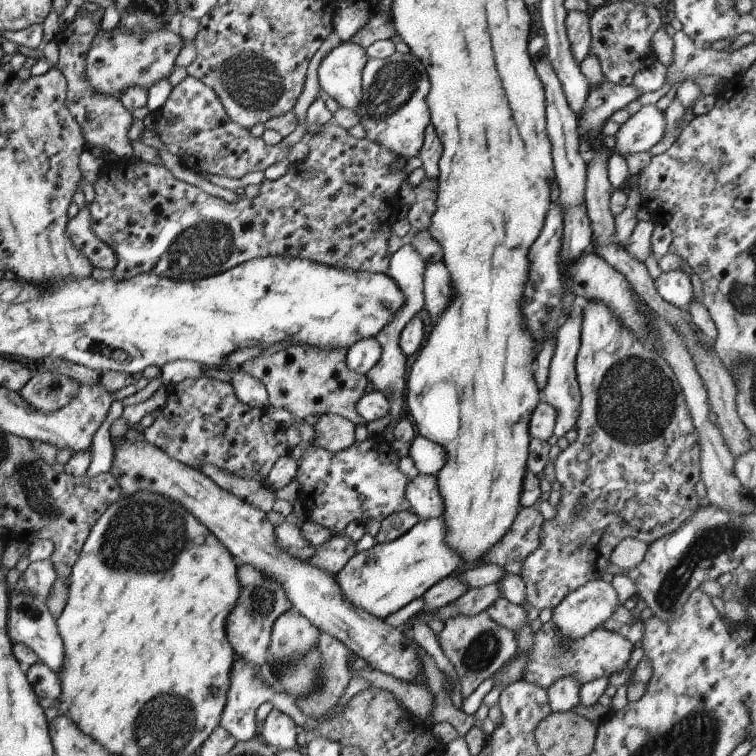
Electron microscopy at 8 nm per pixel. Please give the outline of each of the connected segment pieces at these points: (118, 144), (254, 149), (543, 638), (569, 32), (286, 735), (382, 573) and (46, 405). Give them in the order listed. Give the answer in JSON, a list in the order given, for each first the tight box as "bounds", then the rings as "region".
[{"bounds":[54,8,132,159],"region":[[[102,8],[93,12],[81,9],[75,14],[73,22],[60,28],[55,34],[58,49],[58,60],[54,67],[63,74],[66,80],[65,106],[75,122],[79,124],[81,134],[87,144],[86,148],[103,146],[108,152],[115,154],[119,159],[132,158],[132,150],[127,139],[127,114],[126,108],[113,96],[105,96],[95,92],[89,82],[85,80],[85,57],[93,36],[100,29]]]},{"bounds":[152,75,288,178],"region":[[[189,75],[171,88],[163,105],[152,115],[154,132],[163,149],[175,154],[181,162],[183,158],[193,156],[201,174],[241,178],[245,173],[263,172],[267,166],[287,158],[288,148],[282,141],[269,146],[262,137],[251,136],[249,129],[235,124],[227,116],[211,88]]]},{"bounds":[522,619,636,689],"region":[[[549,619],[533,633],[533,648],[531,652],[527,652],[522,679],[527,680],[529,684],[547,689],[563,676],[575,678],[580,685],[597,678],[608,678],[612,674],[626,670],[627,660],[635,646],[636,644],[631,644],[621,632],[611,632],[604,628],[595,628],[587,636],[569,642],[563,640],[563,636],[557,632],[555,624]]]},{"bounds":[564,12,590,64],"region":[[[566,12],[564,24],[571,56],[579,64],[587,56],[590,49],[587,14],[584,12]]]},{"bounds":[255,703,299,751],"region":[[[264,703],[255,710],[255,720],[261,724],[262,741],[276,751],[296,748],[295,735],[299,729],[297,724],[287,714],[273,708],[270,703]]]},{"bounds":[334,518,461,619],"region":[[[428,518],[427,520],[418,520],[405,534],[391,542],[374,543],[372,547],[357,552],[347,560],[345,566],[334,577],[337,586],[340,586],[343,598],[349,600],[349,604],[353,604],[353,608],[361,608],[375,618],[384,619],[397,612],[409,601],[421,597],[432,584],[454,573],[461,563],[459,556],[453,550],[449,550],[445,544],[443,518]]]},{"bounds":[18,372,77,412],"region":[[[38,372],[18,392],[28,406],[37,410],[53,412],[65,406],[77,394],[77,381],[57,373]]]}]

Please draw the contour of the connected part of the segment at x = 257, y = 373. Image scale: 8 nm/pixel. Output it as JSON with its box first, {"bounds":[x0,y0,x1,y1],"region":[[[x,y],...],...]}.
{"bounds":[239,344,367,426],"region":[[[290,344],[269,356],[252,358],[239,368],[263,384],[271,407],[285,409],[301,419],[335,414],[347,418],[354,425],[366,426],[365,420],[355,410],[355,403],[367,386],[367,379],[365,375],[355,374],[345,366],[346,352],[346,348],[319,350],[313,346]]]}

